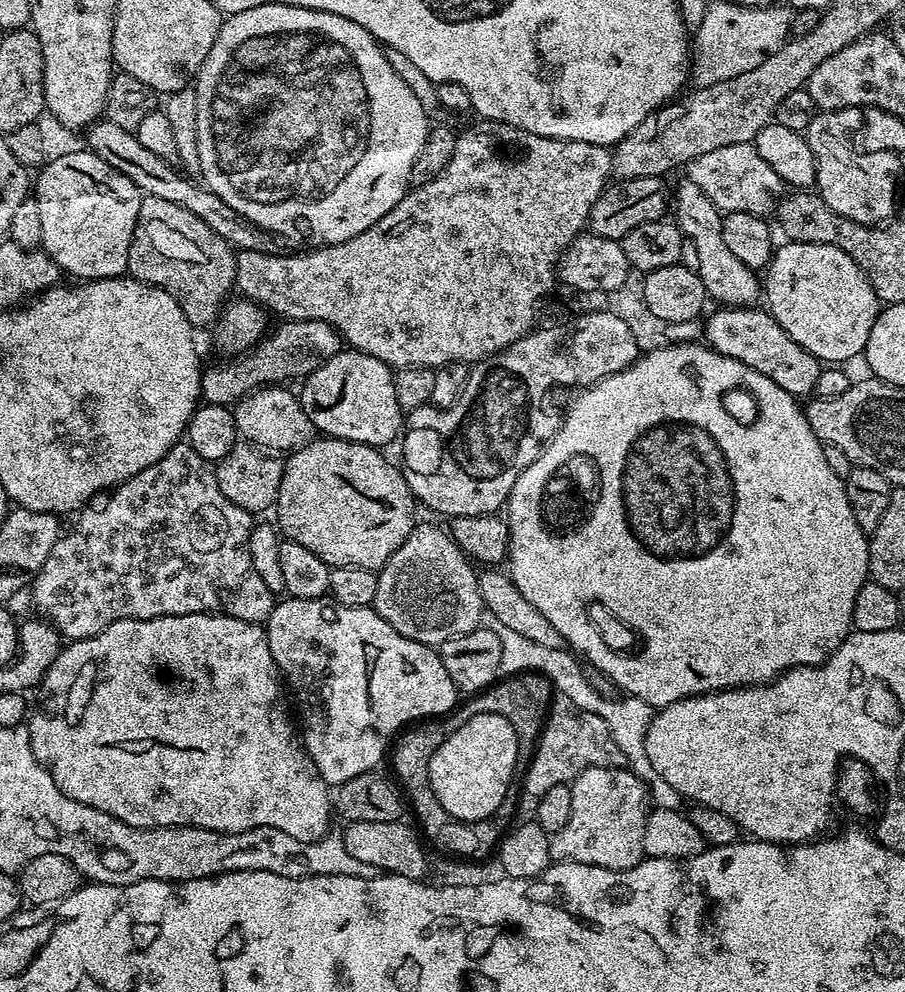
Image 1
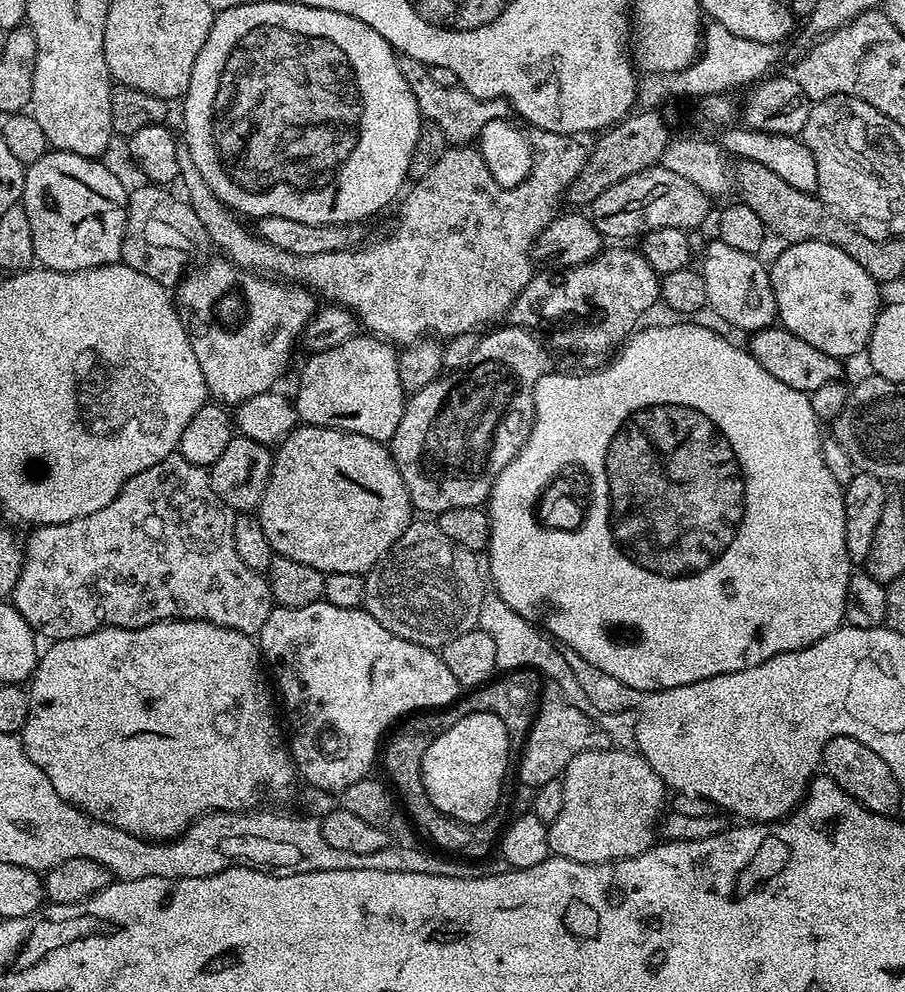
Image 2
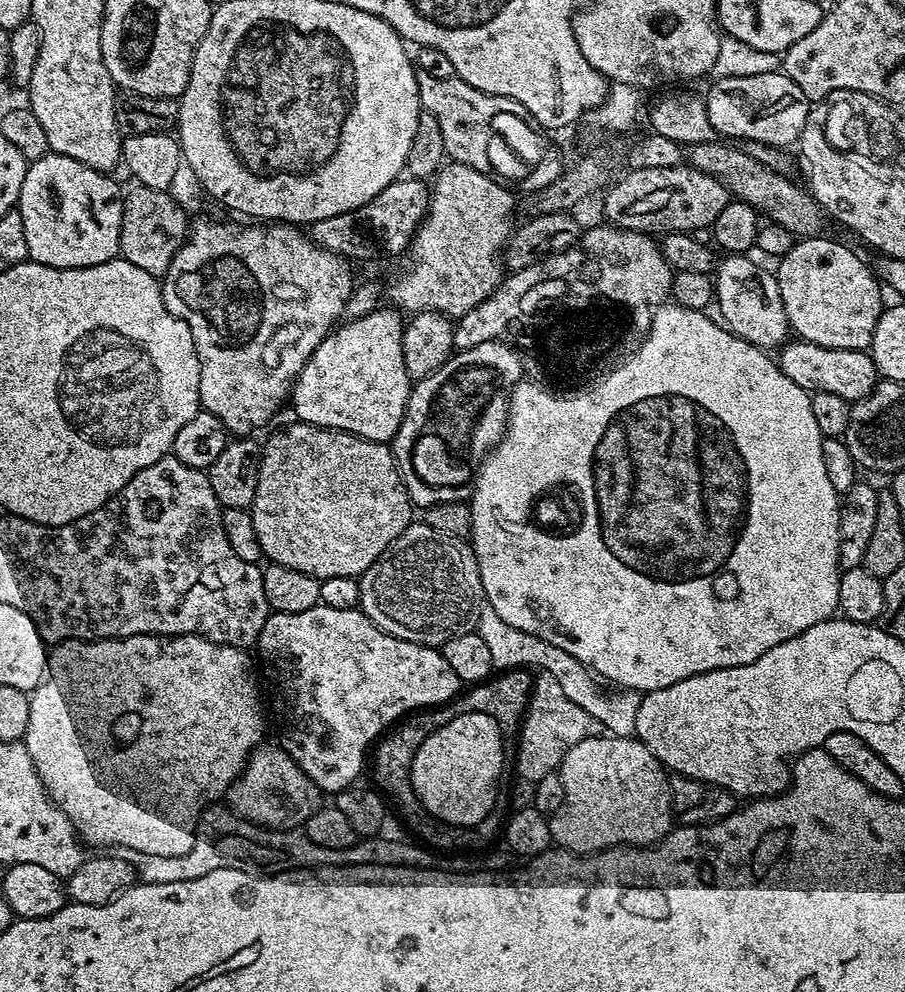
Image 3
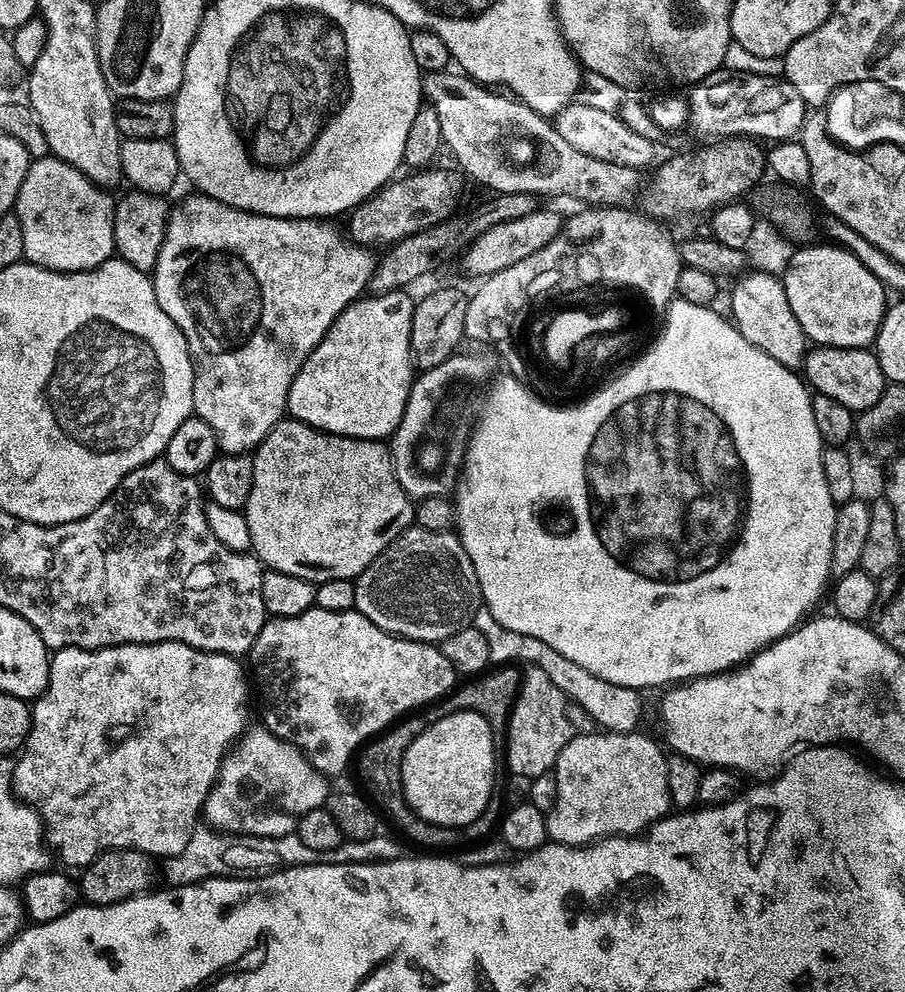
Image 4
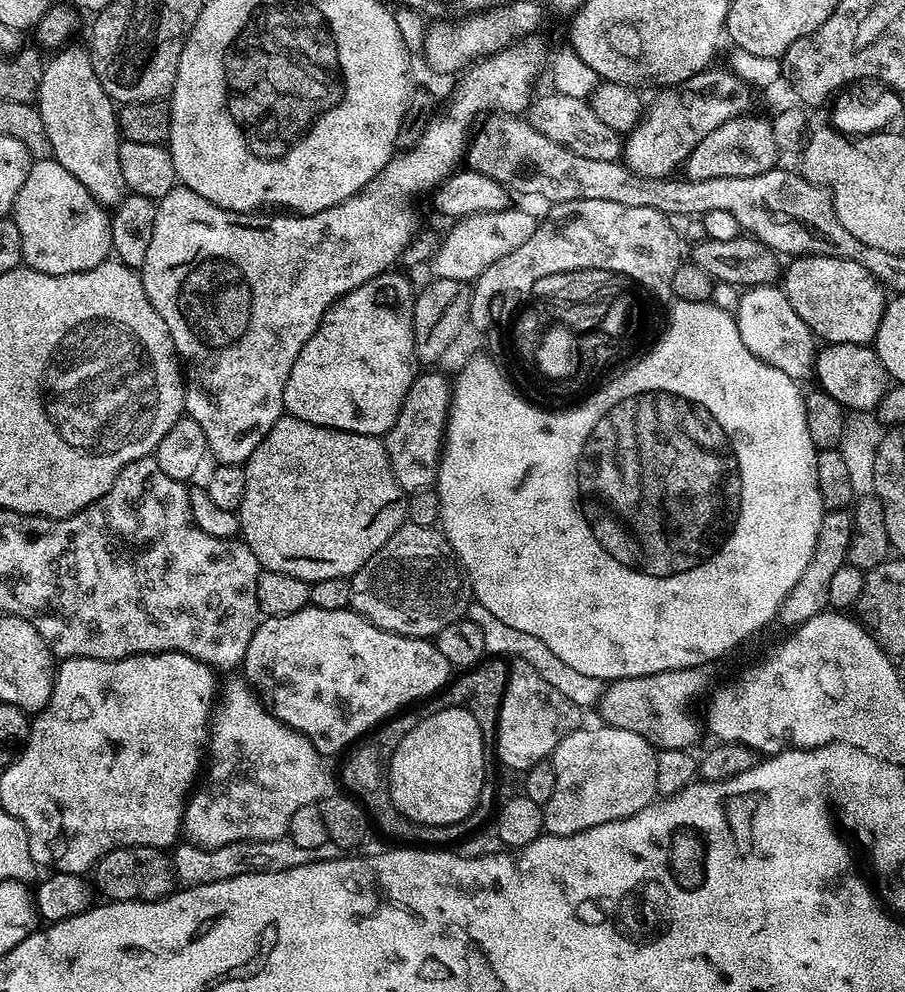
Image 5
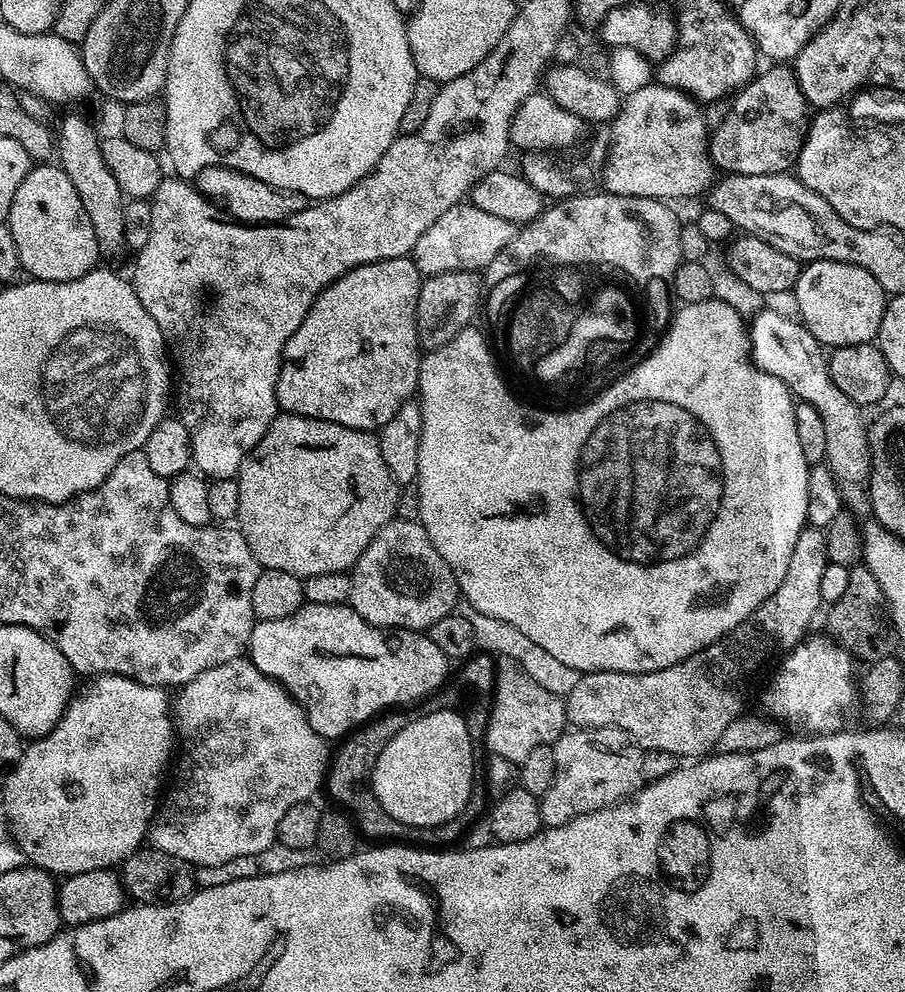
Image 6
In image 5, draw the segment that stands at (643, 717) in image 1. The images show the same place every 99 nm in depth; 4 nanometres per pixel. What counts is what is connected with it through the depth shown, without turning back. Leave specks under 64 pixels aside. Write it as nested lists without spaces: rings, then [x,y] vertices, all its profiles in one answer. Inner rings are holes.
[[[475,602],[469,603],[466,616],[474,622],[474,626],[478,626],[478,630],[482,630],[486,653],[496,658],[530,662],[530,666],[534,666],[534,670],[538,670],[538,674],[542,674],[542,678],[546,678],[546,682],[550,682],[550,686],[554,686],[554,690],[558,690],[562,698],[570,698],[570,702],[574,702],[581,710],[588,710],[591,704],[593,707],[599,703],[600,695],[606,687],[605,681],[590,678],[590,674],[581,674],[579,670],[574,670],[574,666],[562,662],[562,658],[558,658],[558,654],[554,654],[554,650],[550,650],[546,642],[534,638],[534,634],[526,634],[523,630],[514,630],[514,626],[506,626],[502,618],[494,618],[494,614],[486,610],[486,606]]]

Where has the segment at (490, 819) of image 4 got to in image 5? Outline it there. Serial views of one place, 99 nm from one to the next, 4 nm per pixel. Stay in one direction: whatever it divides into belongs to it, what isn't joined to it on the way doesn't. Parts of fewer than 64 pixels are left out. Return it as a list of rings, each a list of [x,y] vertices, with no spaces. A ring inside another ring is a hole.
[[[396,714],[383,721],[375,730],[367,733],[359,742],[351,745],[343,757],[344,765],[340,768],[340,776],[349,793],[359,800],[368,813],[371,823],[376,824],[392,839],[392,842],[403,842],[408,846],[456,846],[460,839],[471,837],[472,833],[480,831],[489,823],[494,812],[494,805],[497,803],[496,792],[492,786],[485,786],[480,792],[478,802],[462,822],[453,824],[418,824],[415,820],[404,816],[398,810],[398,806],[392,800],[388,792],[386,779],[386,765],[392,761],[394,750],[402,738],[411,730],[413,721],[407,720],[404,714]],[[348,756],[348,757],[347,757]],[[496,800],[496,801],[495,801]],[[492,803],[493,808],[492,808]],[[489,815],[489,816],[488,816]]]

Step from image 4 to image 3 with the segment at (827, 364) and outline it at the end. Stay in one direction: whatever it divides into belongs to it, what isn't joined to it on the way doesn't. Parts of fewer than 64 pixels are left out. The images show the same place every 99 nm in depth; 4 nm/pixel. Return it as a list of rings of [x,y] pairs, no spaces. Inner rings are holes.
[[[796,338],[779,349],[778,363],[782,374],[786,374],[790,382],[802,386],[809,394],[825,392],[838,394],[838,398],[846,398],[850,402],[862,402],[872,393],[878,383],[876,364],[871,355],[858,348],[854,350],[827,348]]]

